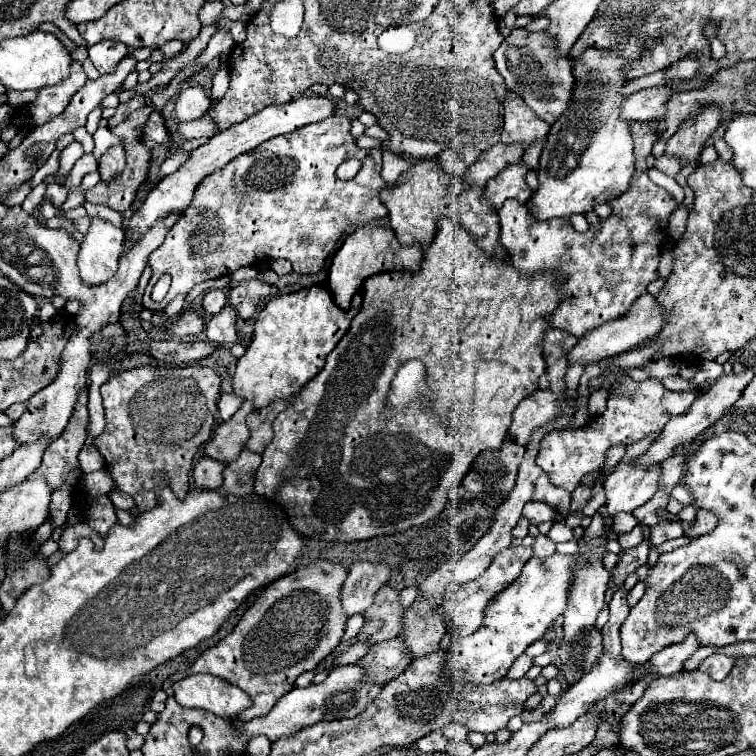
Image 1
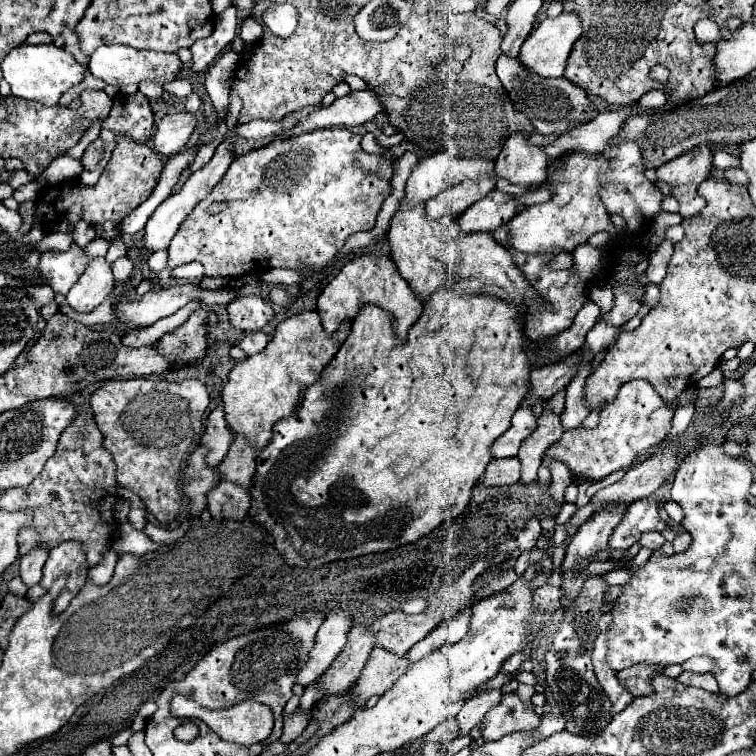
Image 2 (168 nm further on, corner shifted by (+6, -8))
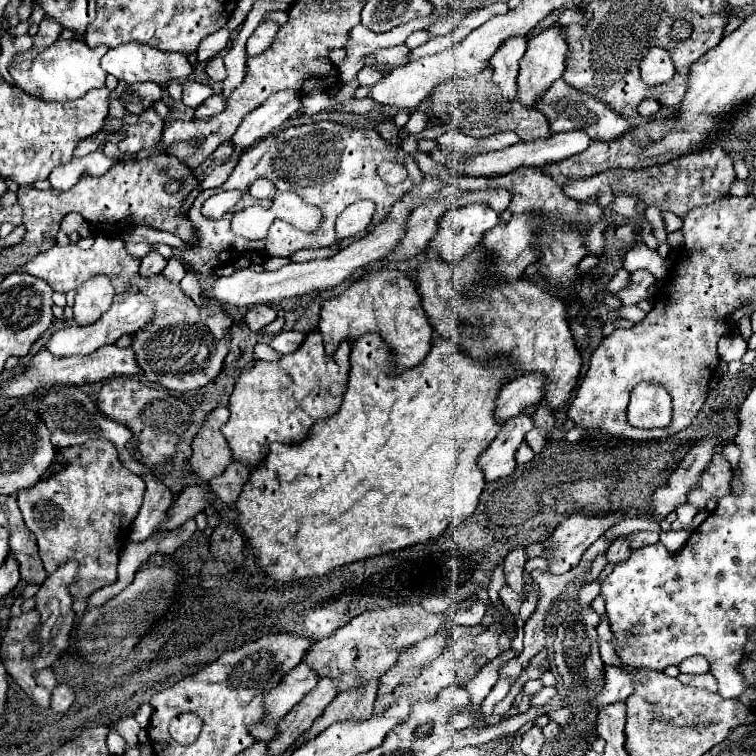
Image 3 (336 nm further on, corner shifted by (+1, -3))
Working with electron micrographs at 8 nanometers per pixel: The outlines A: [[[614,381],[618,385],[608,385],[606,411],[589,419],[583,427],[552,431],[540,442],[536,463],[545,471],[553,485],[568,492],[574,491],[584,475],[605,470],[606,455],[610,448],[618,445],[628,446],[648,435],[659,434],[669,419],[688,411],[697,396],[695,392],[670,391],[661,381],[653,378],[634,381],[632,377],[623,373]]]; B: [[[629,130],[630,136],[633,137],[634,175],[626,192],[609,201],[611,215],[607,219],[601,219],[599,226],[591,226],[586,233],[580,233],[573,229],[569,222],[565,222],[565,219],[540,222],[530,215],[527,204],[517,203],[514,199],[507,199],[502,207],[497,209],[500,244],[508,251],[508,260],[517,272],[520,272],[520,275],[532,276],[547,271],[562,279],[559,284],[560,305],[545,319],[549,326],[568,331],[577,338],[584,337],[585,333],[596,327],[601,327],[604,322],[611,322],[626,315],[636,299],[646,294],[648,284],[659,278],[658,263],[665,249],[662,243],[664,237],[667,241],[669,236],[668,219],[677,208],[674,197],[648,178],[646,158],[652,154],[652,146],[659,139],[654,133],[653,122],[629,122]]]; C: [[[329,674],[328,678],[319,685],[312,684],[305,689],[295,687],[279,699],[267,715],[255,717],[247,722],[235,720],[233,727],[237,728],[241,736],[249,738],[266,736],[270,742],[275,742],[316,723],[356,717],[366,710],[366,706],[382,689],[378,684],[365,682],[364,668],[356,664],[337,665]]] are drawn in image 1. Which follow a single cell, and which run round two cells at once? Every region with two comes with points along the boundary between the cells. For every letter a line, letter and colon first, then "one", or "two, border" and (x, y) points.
A: one
B: one
C: one

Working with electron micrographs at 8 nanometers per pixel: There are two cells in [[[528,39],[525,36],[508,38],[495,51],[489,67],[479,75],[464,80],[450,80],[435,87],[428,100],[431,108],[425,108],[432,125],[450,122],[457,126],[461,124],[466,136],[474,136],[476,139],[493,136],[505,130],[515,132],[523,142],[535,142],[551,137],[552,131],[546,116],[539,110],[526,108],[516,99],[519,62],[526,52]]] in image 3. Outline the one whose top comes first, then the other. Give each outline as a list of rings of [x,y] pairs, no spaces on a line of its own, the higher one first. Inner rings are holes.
[[[525,36],[508,38],[491,58],[493,83],[501,90],[506,101],[516,100],[518,96],[519,62],[526,52],[528,39]]]
[[[491,65],[479,75],[464,80],[450,80],[439,87],[435,87],[430,94],[428,104],[431,108],[425,108],[432,125],[452,123],[461,124],[466,136],[474,136],[476,139],[493,136],[498,132],[515,132],[523,142],[535,142],[552,136],[548,119],[541,111],[526,108],[518,100],[506,101],[501,95],[501,90],[492,80],[493,70]]]

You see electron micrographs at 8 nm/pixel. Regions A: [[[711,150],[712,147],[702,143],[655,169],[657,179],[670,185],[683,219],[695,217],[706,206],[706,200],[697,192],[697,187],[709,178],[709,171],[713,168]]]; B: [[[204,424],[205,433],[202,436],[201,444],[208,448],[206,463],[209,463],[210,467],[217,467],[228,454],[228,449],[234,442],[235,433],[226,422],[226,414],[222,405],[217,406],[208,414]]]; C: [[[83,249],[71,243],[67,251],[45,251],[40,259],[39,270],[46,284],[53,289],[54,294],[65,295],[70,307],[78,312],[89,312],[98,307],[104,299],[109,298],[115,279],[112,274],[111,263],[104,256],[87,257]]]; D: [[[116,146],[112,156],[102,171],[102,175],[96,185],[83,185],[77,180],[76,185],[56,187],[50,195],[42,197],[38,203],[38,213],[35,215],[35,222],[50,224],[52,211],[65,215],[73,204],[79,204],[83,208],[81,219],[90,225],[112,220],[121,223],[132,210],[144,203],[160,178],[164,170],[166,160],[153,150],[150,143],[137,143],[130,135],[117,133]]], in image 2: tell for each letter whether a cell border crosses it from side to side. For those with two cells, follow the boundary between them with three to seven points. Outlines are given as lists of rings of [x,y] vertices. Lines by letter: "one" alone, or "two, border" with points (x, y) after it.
A: one
B: one
C: two, border (89, 259), (85, 268), (65, 295)
D: one

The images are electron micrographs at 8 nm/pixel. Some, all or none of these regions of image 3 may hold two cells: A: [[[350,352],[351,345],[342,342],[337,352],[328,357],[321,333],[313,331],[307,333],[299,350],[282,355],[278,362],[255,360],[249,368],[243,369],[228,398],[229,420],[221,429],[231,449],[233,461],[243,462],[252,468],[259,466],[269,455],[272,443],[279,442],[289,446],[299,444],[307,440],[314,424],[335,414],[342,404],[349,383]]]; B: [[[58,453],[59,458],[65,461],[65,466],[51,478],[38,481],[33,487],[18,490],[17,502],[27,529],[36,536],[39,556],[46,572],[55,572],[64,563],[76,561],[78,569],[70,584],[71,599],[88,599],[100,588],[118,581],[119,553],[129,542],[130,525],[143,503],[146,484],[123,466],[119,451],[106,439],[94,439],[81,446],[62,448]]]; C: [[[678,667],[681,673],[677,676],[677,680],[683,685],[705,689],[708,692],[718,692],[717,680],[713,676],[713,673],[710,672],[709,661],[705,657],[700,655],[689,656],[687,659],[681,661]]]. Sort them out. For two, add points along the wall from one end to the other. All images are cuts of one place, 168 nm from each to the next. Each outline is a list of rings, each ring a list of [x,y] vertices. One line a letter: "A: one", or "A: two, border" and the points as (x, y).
A: one
B: one
C: two, border (709, 671), (698, 674), (681, 673)

